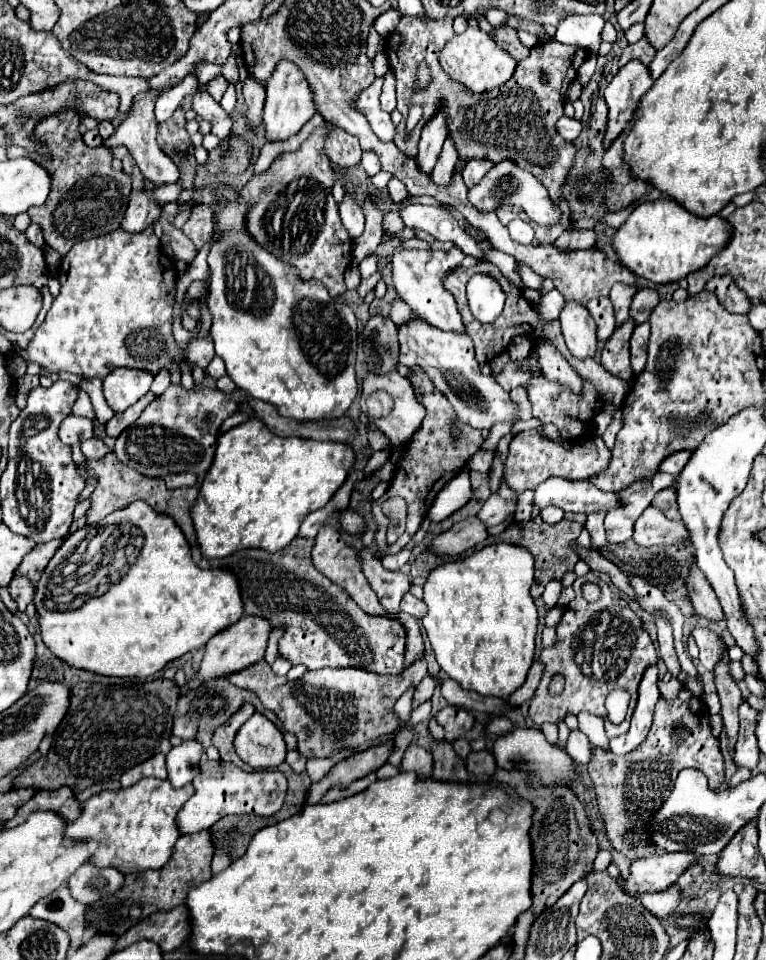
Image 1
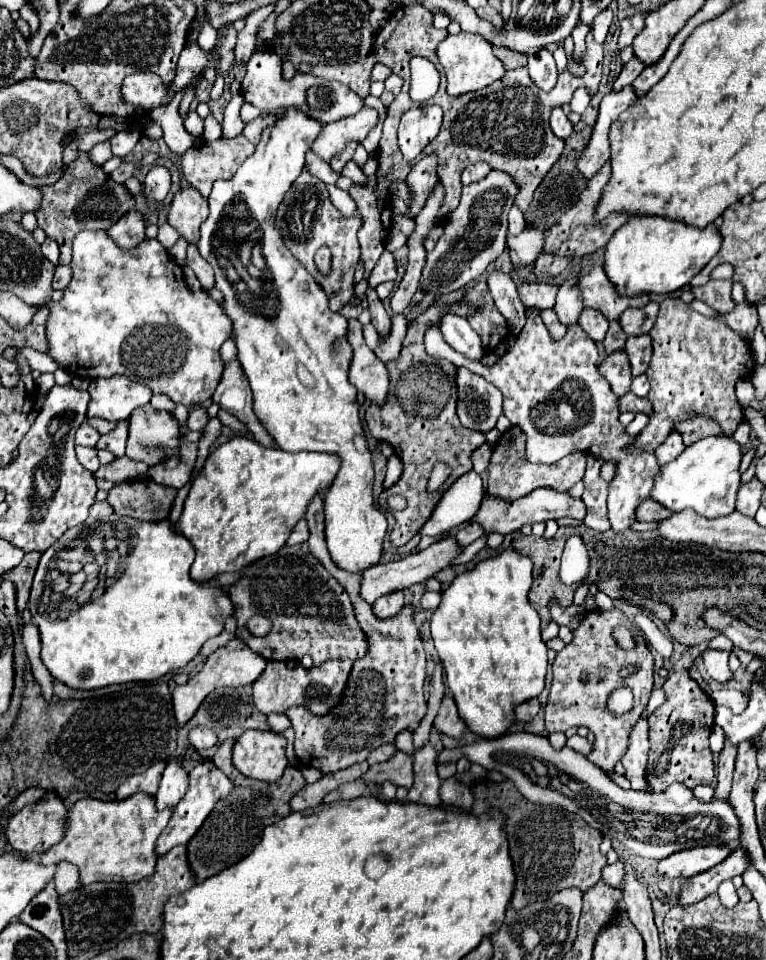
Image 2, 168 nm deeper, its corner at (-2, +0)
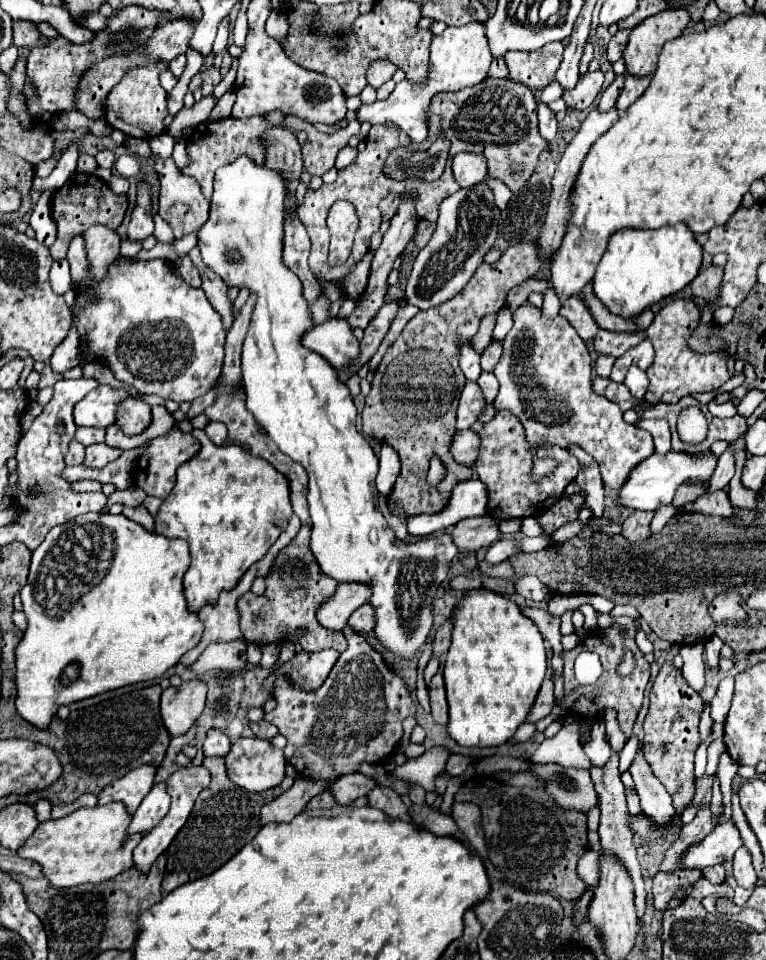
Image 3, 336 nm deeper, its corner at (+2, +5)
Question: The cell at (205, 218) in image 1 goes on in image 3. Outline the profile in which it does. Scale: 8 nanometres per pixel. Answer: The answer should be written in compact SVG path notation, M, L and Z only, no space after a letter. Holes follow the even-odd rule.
M125 137L123 145L127 147L129 153L135 153L137 157L153 161L153 169L157 171L159 185L161 185L161 189L159 189L159 215L163 217L163 221L169 223L169 227L173 229L175 237L181 239L183 235L197 231L199 225L203 225L207 221L207 217L209 217L209 201L203 197L203 193L199 189L199 183L193 177L183 175L181 169L175 165L175 161L171 157L169 159L161 159L159 155L151 153L151 147L149 147L147 141Z

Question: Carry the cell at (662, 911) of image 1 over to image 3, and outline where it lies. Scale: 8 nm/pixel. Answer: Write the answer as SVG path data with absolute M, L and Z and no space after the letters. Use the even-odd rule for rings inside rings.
M587 849L587 853L583 853L583 857L579 859L579 865L577 865L577 875L579 875L579 879L589 889L595 887L595 883L599 881L599 859L597 859L597 851Z

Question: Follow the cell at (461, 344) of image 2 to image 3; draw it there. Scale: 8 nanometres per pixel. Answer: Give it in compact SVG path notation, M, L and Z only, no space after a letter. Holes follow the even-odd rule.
M471 343L461 345L459 353L459 365L467 377L467 381L477 381L481 375L481 365L479 365L479 355L473 351Z

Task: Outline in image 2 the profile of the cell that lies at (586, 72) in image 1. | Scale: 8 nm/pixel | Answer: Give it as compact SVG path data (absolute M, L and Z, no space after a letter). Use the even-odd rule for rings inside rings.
M579 88L579 90L575 90L573 100L571 100L571 110L577 112L577 114L581 114L581 112L587 108L589 100L591 100L591 94L589 94L587 88Z

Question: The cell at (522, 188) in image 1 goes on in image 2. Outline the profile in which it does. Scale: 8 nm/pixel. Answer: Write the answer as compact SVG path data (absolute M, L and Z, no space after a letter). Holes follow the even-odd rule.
M491 170L481 182L463 188L461 204L451 212L451 224L445 226L445 234L437 242L435 250L427 254L427 264L421 276L421 288L437 296L455 292L469 282L475 282L491 262L495 262L505 250L507 238L507 212L513 206L513 198L519 192L519 184L503 170Z

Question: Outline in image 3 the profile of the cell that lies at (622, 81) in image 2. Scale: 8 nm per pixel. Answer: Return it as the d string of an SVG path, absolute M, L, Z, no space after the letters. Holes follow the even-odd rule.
M617 75L615 81L613 81L605 91L603 91L601 101L599 101L599 105L597 105L597 107L599 107L599 113L601 113L601 111L607 113L609 109L615 107L615 101L617 101L621 89L623 89L623 81L625 81L625 75Z

